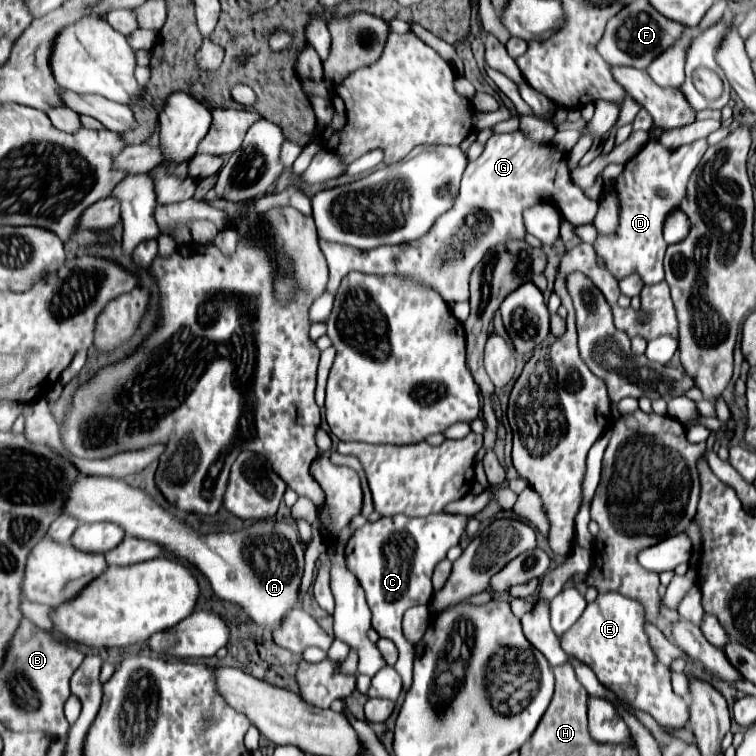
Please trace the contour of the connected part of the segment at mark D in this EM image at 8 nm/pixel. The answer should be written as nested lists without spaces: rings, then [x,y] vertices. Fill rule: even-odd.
[[[649,139],[645,147],[625,163],[623,173],[615,181],[615,195],[619,199],[617,229],[613,235],[597,235],[593,243],[595,253],[603,259],[605,267],[617,279],[623,279],[629,273],[637,271],[643,277],[645,285],[663,281],[663,255],[667,249],[667,243],[663,239],[663,223],[667,215],[679,209],[681,201],[687,197],[687,181],[705,151],[707,139],[697,139],[677,149],[667,149],[659,139]],[[659,189],[667,191],[667,197],[661,197],[657,193]]]

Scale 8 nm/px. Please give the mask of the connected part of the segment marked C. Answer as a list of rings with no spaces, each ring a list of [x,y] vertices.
[[[435,513],[427,517],[407,517],[393,515],[381,517],[375,523],[367,523],[353,533],[353,543],[345,547],[347,569],[359,579],[367,605],[373,613],[373,629],[393,643],[399,649],[399,659],[393,665],[403,679],[403,689],[411,687],[411,669],[413,669],[413,645],[403,637],[401,619],[403,613],[413,605],[427,605],[433,597],[431,573],[439,561],[447,557],[447,551],[459,545],[467,529],[467,515],[449,515]]]

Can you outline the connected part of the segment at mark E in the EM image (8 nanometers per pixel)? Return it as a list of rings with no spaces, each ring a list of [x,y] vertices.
[[[603,593],[603,595],[597,597],[597,601],[587,605],[581,619],[575,623],[575,627],[571,627],[569,631],[565,631],[561,635],[561,647],[563,647],[565,653],[569,653],[569,655],[577,657],[581,663],[589,665],[595,671],[597,679],[607,689],[615,691],[619,695],[619,699],[627,701],[635,709],[647,711],[663,727],[673,729],[673,731],[681,731],[689,723],[689,703],[687,703],[685,697],[679,697],[679,695],[673,693],[671,681],[669,681],[669,667],[665,667],[663,663],[659,663],[655,659],[655,653],[651,651],[651,647],[647,643],[647,635],[643,631],[643,625],[645,625],[643,607],[635,599],[623,597],[619,593]]]

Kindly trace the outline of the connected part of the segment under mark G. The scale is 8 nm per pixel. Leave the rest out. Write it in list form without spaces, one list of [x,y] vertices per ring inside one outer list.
[[[519,131],[493,135],[485,145],[483,155],[467,165],[467,171],[461,179],[461,193],[455,199],[453,209],[441,215],[431,231],[417,241],[359,251],[355,247],[319,239],[321,251],[329,263],[327,291],[337,293],[341,279],[349,271],[361,271],[371,275],[399,275],[413,279],[439,291],[447,303],[469,301],[471,269],[491,247],[525,238],[522,215],[527,207],[535,205],[535,197],[539,201],[555,201],[571,225],[591,223],[597,215],[597,203],[587,199],[583,191],[571,181],[567,155],[555,151],[555,147],[543,145],[551,143],[531,143]]]

